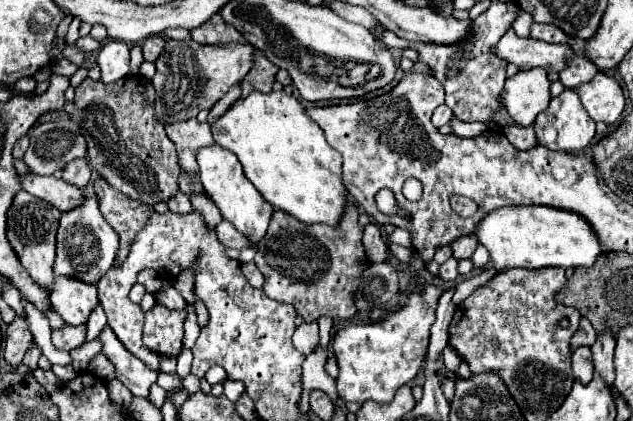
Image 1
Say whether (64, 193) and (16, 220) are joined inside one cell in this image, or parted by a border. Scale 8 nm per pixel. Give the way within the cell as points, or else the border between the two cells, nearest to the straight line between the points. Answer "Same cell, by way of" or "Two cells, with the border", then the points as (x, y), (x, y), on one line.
Two cells, with the border (22, 189), (37, 198), (41, 198), (41, 200), (49, 202), (49, 204), (58, 208), (62, 213)

